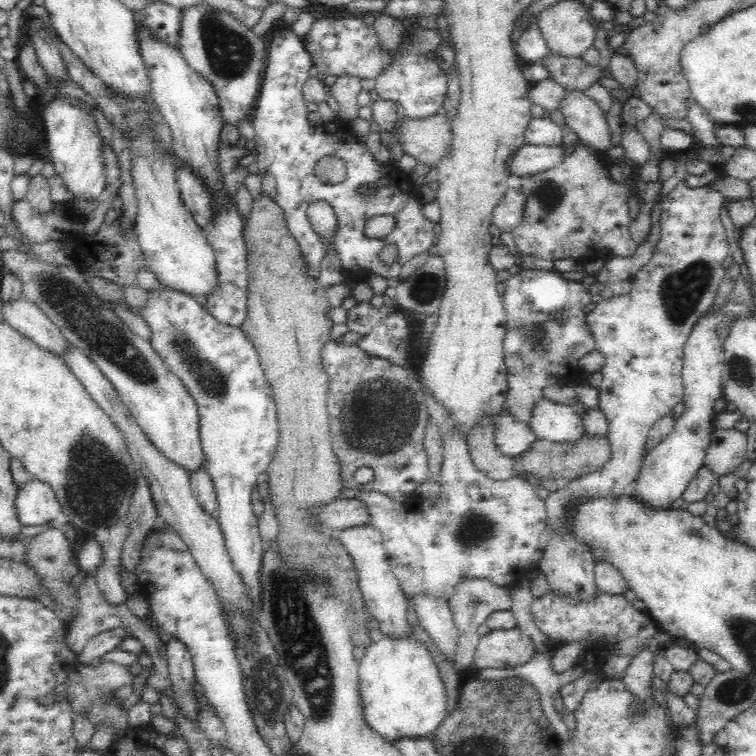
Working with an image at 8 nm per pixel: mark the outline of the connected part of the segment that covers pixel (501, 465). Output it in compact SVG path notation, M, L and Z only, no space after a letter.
M490 415L482 417L467 434L470 457L474 466L492 480L508 480L516 475L512 457L497 449L494 438L495 425Z

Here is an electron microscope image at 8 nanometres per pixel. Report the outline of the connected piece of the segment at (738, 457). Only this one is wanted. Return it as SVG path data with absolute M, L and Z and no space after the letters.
M714 429L712 442L705 456L705 466L716 478L734 472L747 460L747 434L737 429Z

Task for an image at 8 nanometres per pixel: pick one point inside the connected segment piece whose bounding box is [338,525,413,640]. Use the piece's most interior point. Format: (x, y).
(386, 602)

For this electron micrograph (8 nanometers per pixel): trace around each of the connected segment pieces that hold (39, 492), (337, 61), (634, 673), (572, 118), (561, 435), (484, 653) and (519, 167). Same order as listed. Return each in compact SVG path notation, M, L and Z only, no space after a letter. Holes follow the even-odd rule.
M31 479L17 488L15 507L18 519L26 531L48 527L61 512L61 503L50 483L38 479Z
M324 17L317 18L308 33L302 37L303 46L310 53L317 70L334 76L356 76L358 78L376 78L393 58L393 51L382 51L378 35L373 25L366 25L360 17ZM328 34L335 35L338 42L334 50L323 50L322 39Z
M644 647L636 656L630 660L630 664L624 670L624 676L621 678L628 683L629 690L637 698L653 698L650 690L651 676L654 675L652 669L654 666L654 647Z
M566 88L559 101L559 110L565 118L565 124L572 128L580 143L596 150L614 147L610 143L604 112L583 90Z
M542 397L532 409L529 427L538 439L570 442L584 434L583 420L570 405Z
M517 626L508 630L490 630L479 638L473 664L484 668L522 666L535 653L534 643Z
M526 143L509 161L513 181L523 175L536 174L559 165L566 156L564 152L562 144L550 146Z

